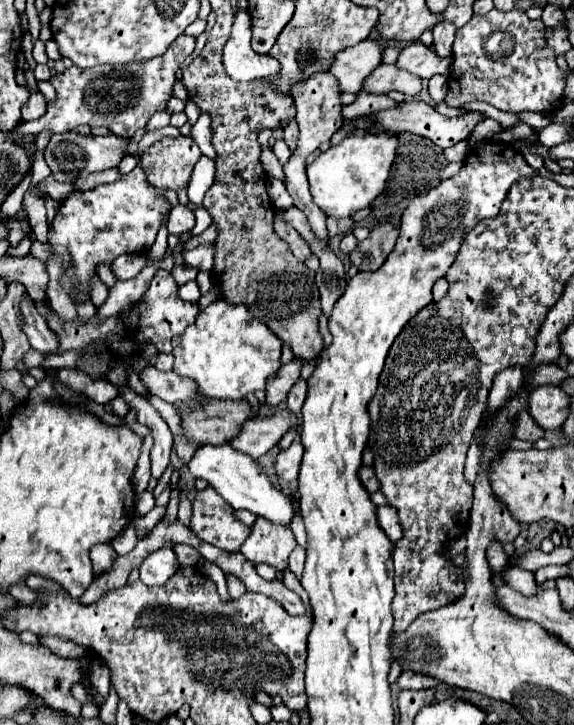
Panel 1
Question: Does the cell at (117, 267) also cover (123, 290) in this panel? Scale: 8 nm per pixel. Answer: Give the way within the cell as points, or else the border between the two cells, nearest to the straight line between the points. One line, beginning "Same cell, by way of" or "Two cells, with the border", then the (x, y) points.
Two cells, with the border (117, 281), (126, 281), (137, 277), (147, 264), (148, 258)

